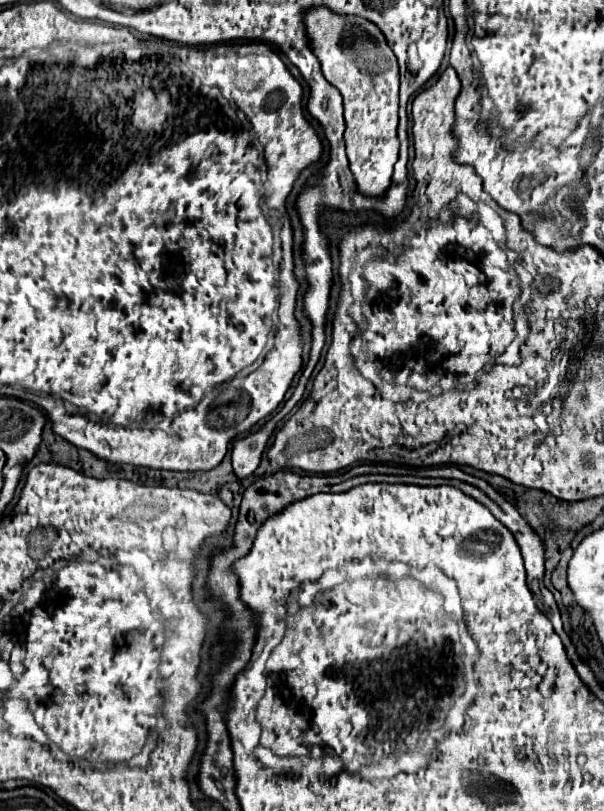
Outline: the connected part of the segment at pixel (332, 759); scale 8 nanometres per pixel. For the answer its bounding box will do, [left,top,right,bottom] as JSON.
[320,755,343,775]

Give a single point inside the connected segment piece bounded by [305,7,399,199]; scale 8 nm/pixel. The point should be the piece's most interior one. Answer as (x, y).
(354, 55)

